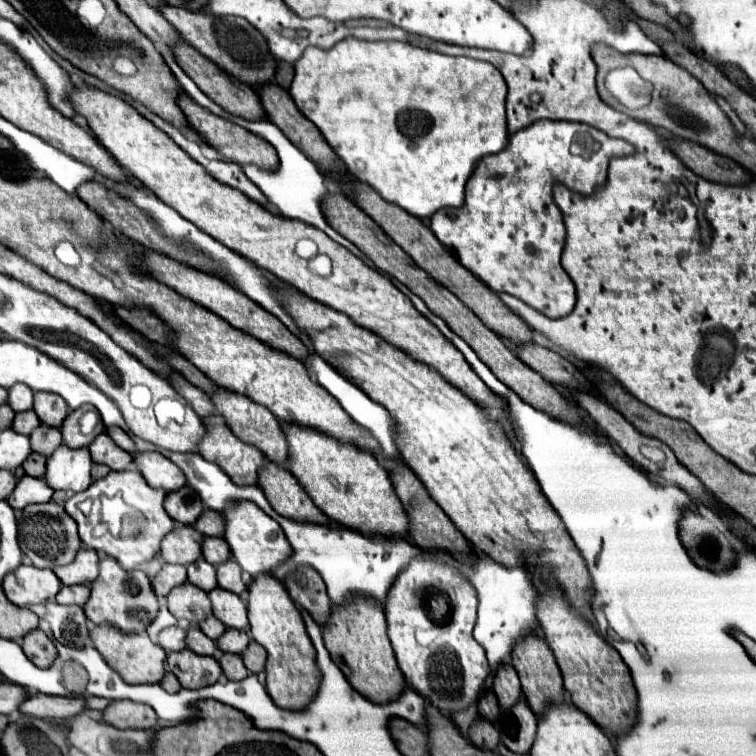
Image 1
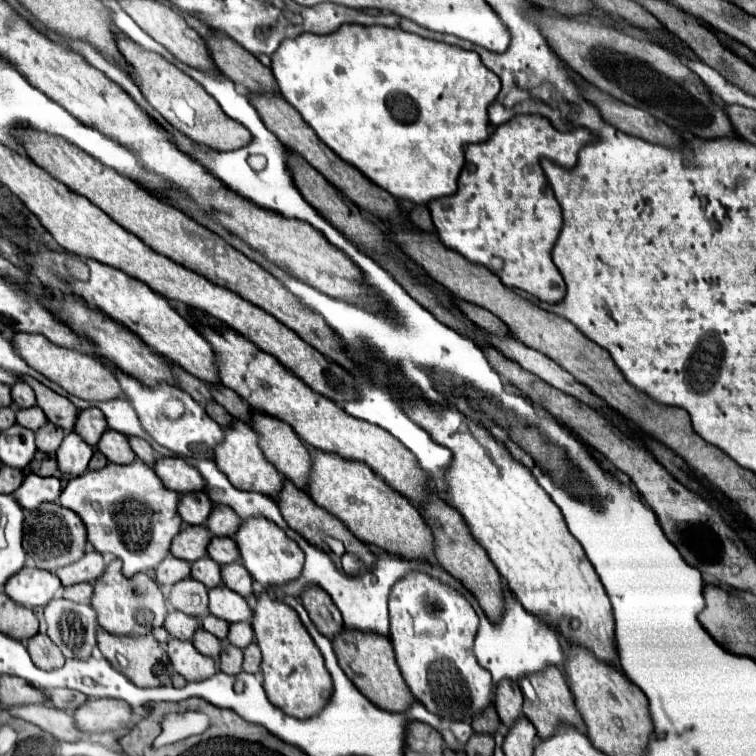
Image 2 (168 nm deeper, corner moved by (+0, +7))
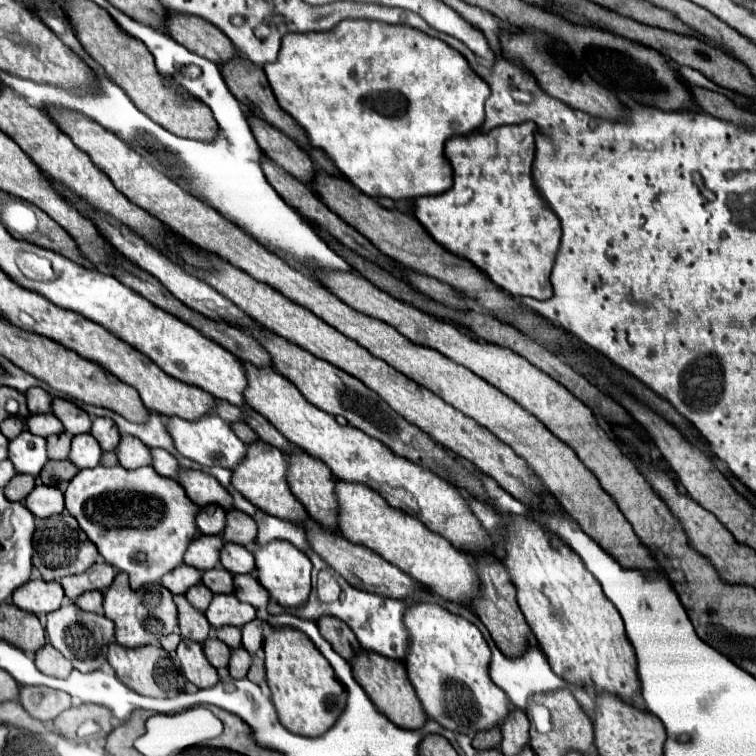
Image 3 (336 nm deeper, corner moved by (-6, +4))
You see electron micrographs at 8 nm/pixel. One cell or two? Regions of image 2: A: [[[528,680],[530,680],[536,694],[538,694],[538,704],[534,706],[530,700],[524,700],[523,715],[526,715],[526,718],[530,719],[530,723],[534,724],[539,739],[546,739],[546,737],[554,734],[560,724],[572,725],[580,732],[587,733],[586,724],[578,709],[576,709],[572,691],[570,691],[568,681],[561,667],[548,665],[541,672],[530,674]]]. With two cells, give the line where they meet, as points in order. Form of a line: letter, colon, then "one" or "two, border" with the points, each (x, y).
A: one

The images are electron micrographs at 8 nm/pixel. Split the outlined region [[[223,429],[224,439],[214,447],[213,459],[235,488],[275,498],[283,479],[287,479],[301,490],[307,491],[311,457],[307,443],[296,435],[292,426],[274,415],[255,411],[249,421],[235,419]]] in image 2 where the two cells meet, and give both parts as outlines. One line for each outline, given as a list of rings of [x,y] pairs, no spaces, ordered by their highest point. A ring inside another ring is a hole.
[[[252,412],[251,419],[247,424],[254,429],[254,433],[258,435],[258,445],[266,459],[273,464],[283,479],[291,480],[295,486],[301,490],[307,491],[309,483],[309,474],[312,467],[311,457],[307,447],[307,443],[296,435],[292,426],[283,422],[279,418],[270,416],[269,414]]]
[[[235,419],[224,429],[224,439],[214,447],[213,459],[230,483],[239,490],[260,492],[275,498],[282,486],[283,477],[278,469],[266,459],[258,445],[258,435],[247,421]]]

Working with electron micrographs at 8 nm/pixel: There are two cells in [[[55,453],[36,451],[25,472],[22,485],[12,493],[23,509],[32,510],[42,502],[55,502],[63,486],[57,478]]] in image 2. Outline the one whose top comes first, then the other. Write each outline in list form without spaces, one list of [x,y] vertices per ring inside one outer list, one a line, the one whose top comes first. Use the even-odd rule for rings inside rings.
[[[36,451],[34,458],[30,461],[28,471],[42,477],[57,476],[58,465],[55,453]]]
[[[26,471],[22,485],[12,493],[23,509],[32,510],[42,502],[55,502],[63,486],[57,476],[42,477]]]

